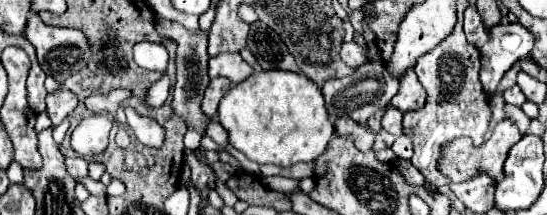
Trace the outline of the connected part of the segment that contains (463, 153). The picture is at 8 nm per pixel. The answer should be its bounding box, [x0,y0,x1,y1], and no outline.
[441,121,521,183]

